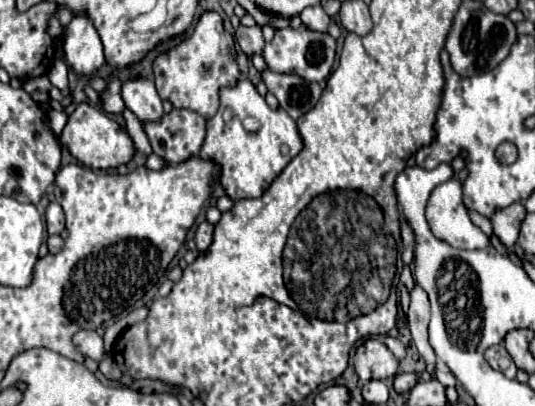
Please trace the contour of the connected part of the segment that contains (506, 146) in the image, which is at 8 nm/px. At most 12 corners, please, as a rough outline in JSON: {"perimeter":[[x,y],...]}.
{"perimeter":[[502,143],[496,149],[496,159],[502,164],[516,161],[516,147]]}

